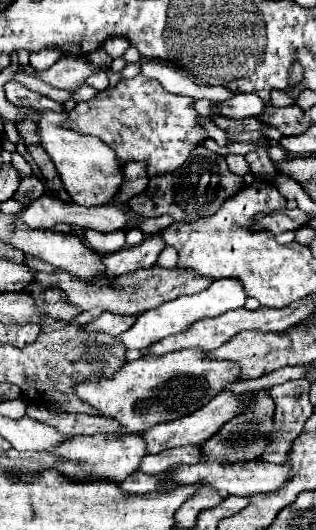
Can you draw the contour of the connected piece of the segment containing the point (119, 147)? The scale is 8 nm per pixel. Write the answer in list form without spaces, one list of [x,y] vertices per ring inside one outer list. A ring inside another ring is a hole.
[[[139,74],[131,80],[121,80],[115,88],[99,92],[89,102],[79,102],[73,108],[73,112],[69,112],[67,126],[79,134],[93,134],[93,136],[101,138],[117,154],[121,164],[127,164],[131,160],[145,162],[149,178],[153,178],[157,174],[167,174],[169,170],[177,170],[187,160],[189,152],[209,136],[207,130],[199,122],[199,114],[195,110],[193,98],[171,94],[157,80],[147,80],[143,74]]]

